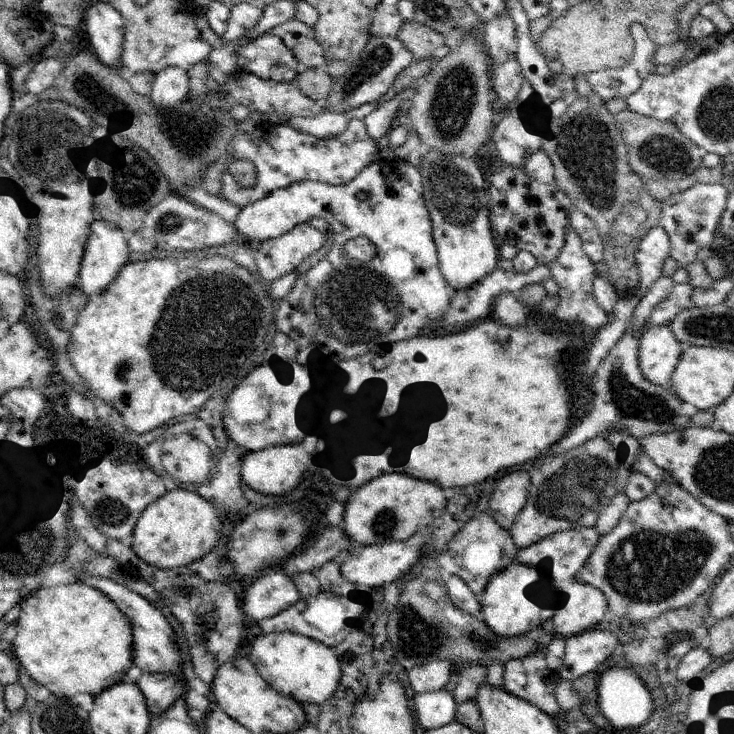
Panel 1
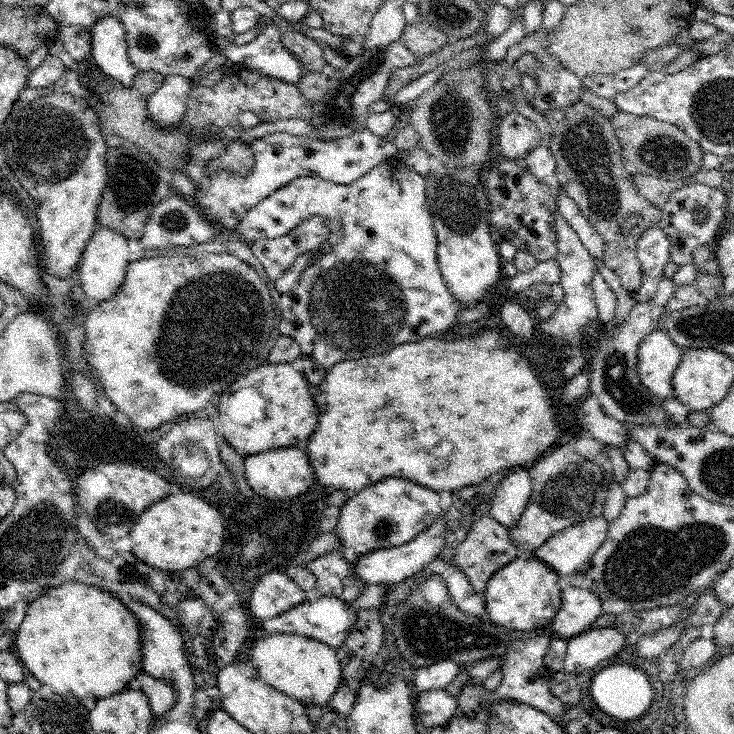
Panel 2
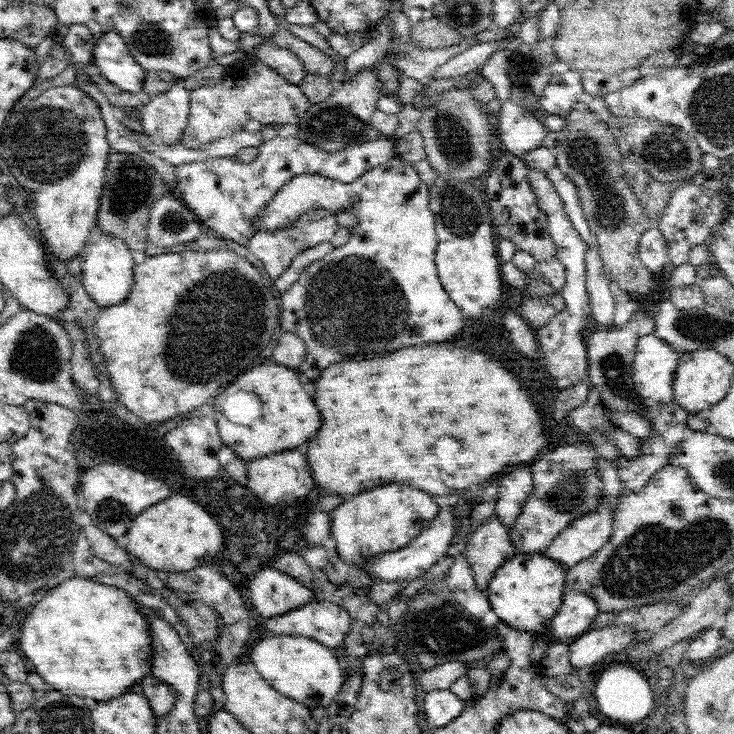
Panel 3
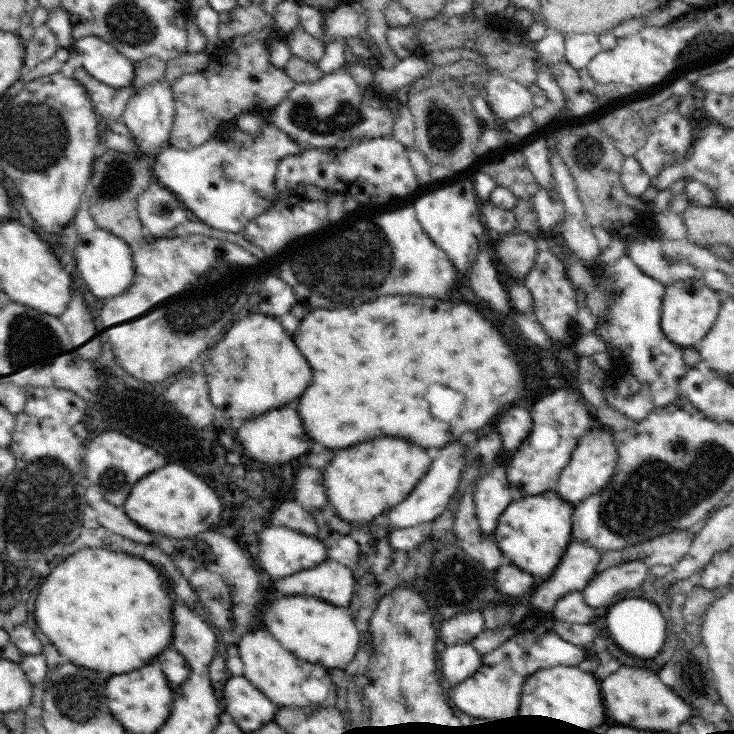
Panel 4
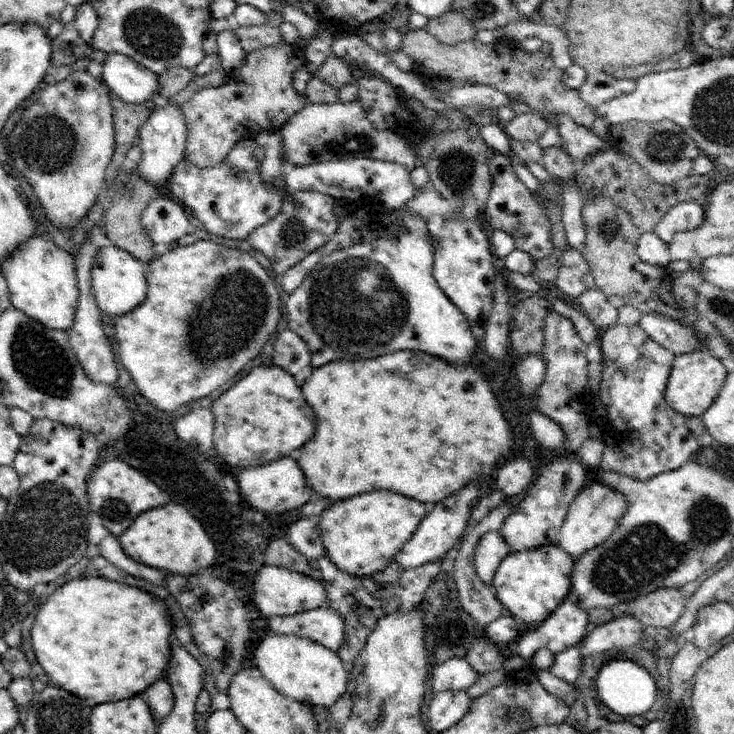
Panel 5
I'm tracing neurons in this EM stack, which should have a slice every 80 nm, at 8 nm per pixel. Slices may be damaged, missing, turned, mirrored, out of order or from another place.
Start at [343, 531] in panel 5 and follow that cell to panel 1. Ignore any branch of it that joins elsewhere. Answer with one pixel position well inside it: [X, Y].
[394, 508]

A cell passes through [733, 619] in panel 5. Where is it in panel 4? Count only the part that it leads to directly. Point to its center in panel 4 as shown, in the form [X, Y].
[724, 565]

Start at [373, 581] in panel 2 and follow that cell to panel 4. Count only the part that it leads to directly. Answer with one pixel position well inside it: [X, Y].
[428, 503]

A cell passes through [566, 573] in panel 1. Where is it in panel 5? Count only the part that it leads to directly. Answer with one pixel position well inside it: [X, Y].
[592, 520]

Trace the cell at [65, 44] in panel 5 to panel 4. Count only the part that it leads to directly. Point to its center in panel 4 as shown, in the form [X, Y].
[41, 47]

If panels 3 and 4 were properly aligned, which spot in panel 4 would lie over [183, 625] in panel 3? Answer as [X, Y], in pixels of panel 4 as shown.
[192, 591]

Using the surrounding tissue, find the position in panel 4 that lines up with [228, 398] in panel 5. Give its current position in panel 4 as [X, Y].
[218, 354]

